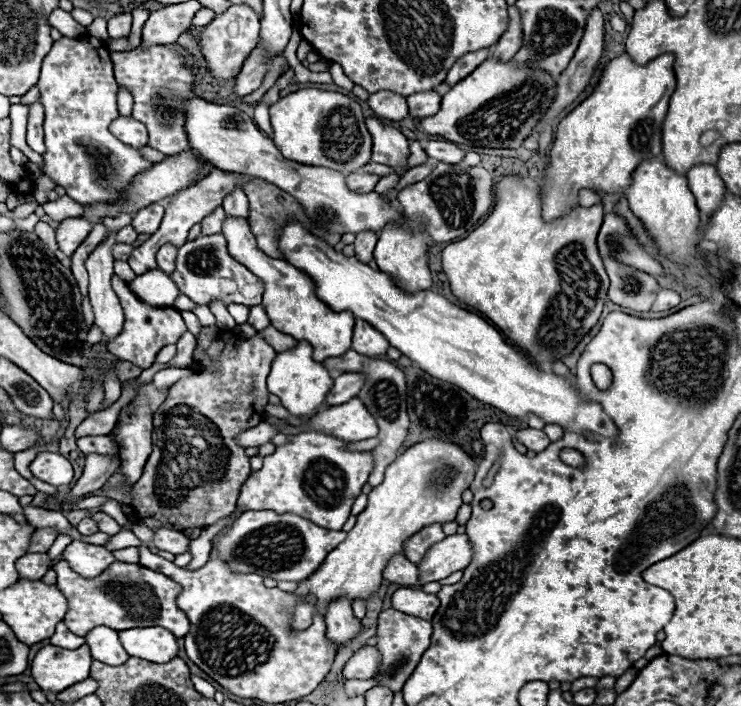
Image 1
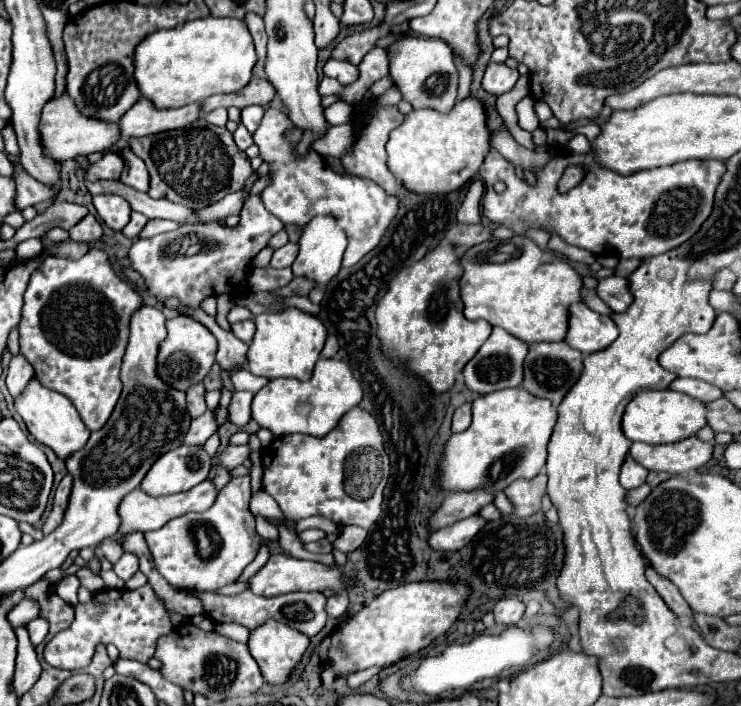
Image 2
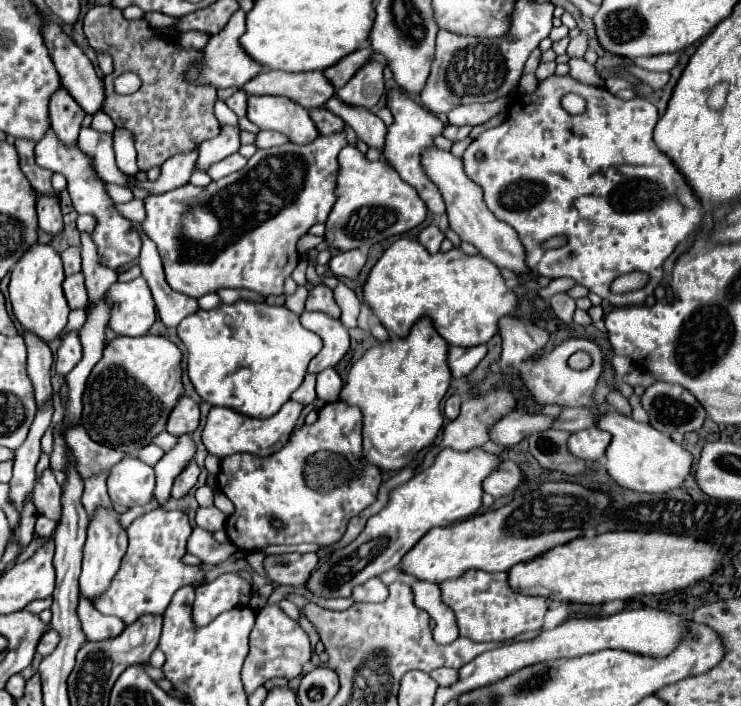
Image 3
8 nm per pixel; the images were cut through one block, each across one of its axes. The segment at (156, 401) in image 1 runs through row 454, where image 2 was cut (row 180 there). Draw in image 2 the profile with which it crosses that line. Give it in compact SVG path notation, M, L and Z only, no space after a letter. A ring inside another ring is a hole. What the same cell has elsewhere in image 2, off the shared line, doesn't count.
M124 148L124 150L122 150L122 158L124 158L124 162L126 162L126 168L124 168L120 180L122 180L124 184L140 190L140 192L146 192L146 190L148 190L148 180L150 180L150 176L148 176L148 170L146 170L144 162L142 162L134 152L130 152L130 148Z

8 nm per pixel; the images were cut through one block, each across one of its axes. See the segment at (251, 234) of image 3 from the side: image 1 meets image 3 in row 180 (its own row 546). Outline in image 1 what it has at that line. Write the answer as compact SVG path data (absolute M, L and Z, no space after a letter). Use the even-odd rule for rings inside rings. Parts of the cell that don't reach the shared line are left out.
M272 510L242 512L236 522L228 528L224 536L218 538L220 560L228 564L232 572L238 574L260 574L264 578L274 578L278 582L298 582L308 578L324 562L326 554L334 550L346 532L326 530L308 522L296 514L276 514Z

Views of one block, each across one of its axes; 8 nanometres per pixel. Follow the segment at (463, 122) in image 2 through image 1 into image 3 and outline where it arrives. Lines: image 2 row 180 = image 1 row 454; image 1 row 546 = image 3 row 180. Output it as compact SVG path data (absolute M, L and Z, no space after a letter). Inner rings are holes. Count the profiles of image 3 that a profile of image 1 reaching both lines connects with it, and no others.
M346 146L338 156L338 178L336 178L336 202L326 220L324 240L330 250L348 252L362 246L374 246L390 236L408 232L422 224L428 210L422 204L418 192L406 184L394 168L384 160L370 162L354 148Z

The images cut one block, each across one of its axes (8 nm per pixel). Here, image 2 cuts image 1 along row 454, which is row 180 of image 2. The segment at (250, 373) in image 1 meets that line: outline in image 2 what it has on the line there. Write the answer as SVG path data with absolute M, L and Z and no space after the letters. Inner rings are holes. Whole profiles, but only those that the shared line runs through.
M204 118L176 130L158 132L152 136L130 138L130 150L144 160L150 174L152 198L168 198L192 208L206 208L226 194L244 188L244 182L252 176L248 156L236 148L232 134L226 128L212 126Z

